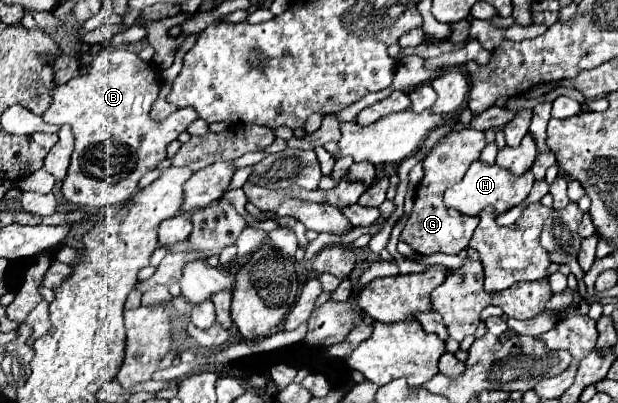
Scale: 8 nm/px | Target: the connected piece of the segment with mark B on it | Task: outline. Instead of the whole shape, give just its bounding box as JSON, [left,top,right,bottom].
[43,48,197,208]

